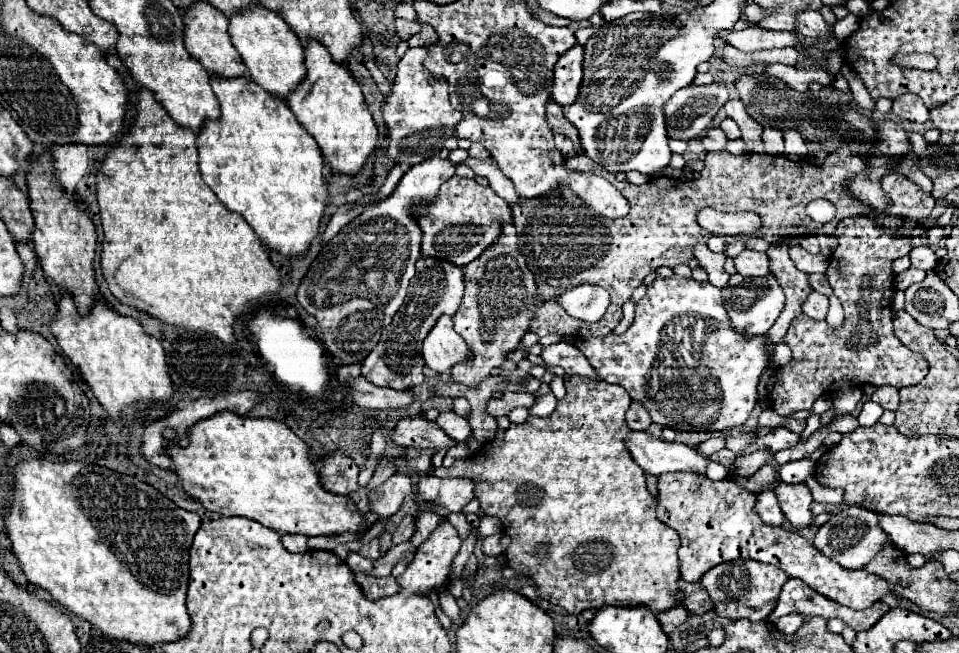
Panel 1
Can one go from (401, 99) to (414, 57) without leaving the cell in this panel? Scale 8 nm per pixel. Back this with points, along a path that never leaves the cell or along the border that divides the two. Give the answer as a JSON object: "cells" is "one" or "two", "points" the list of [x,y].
{"cells":"one","points":[[402,75],[412,71]]}

